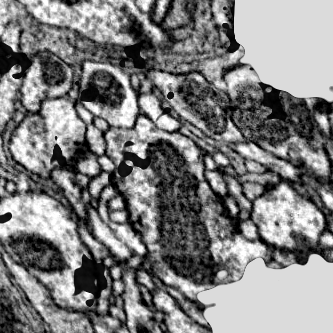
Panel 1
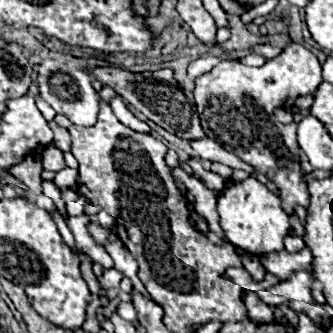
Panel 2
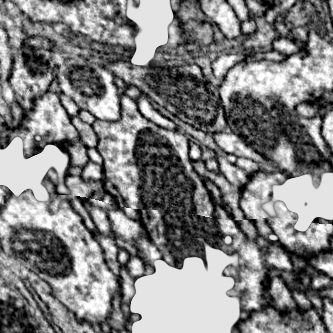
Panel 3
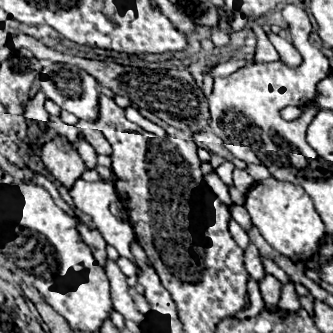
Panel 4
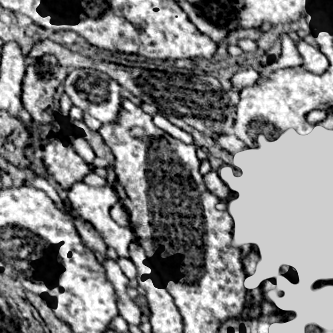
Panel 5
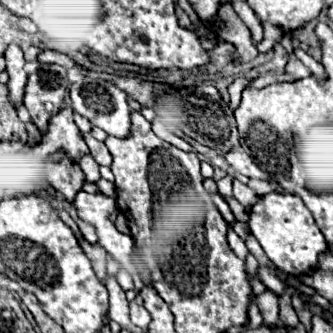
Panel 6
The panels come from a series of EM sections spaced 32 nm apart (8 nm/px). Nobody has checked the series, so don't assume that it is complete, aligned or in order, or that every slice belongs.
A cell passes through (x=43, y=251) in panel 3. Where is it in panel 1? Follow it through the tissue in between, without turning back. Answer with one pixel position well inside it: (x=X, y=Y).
(x=38, y=231)

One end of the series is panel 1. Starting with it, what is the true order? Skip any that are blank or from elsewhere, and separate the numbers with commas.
1, 2, 3, 6, 4, 5

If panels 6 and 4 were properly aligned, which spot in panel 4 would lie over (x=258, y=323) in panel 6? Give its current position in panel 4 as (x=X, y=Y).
(x=259, y=309)

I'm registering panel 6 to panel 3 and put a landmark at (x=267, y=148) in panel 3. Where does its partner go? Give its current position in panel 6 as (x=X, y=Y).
(x=280, y=170)

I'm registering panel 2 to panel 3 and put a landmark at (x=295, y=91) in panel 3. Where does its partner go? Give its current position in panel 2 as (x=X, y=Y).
(x=271, y=95)

